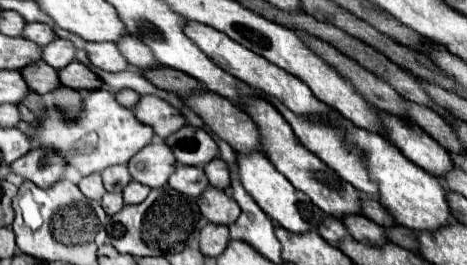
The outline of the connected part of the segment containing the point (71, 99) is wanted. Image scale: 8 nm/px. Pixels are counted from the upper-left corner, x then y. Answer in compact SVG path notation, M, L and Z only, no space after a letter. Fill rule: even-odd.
M60 87L58 91L54 91L54 105L62 107L62 109L70 109L70 111L78 111L78 107L82 105L82 93L80 91L72 91L68 87Z

